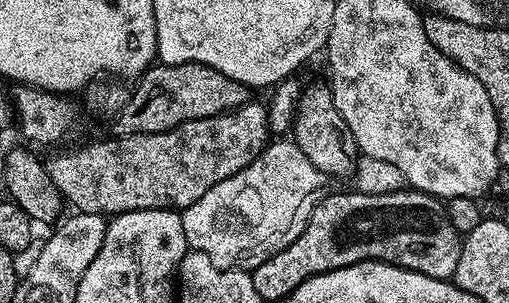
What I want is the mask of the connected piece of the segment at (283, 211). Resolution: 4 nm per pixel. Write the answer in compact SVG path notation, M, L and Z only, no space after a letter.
M275 138L264 148L263 153L249 166L245 166L237 174L217 182L197 202L193 202L187 208L182 209L183 225L185 226L185 238L190 251L206 254L209 262L218 268L242 268L250 270L261 266L273 254L285 250L305 230L313 210L319 205L325 195L323 189L325 177L291 138Z

